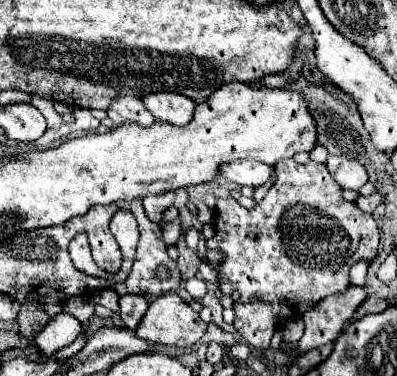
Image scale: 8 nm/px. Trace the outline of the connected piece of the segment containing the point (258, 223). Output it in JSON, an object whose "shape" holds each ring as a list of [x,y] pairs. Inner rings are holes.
{"shape":[[[289,158],[277,162],[275,170],[277,183],[255,207],[245,209],[231,197],[217,201],[217,235],[207,241],[207,249],[219,249],[223,253],[223,263],[217,269],[219,277],[231,279],[233,289],[241,293],[241,303],[253,303],[261,309],[261,313],[253,313],[251,329],[237,329],[237,333],[261,355],[269,349],[273,333],[281,329],[285,321],[301,317],[311,305],[315,305],[315,301],[321,301],[327,295],[343,293],[349,285],[351,265],[357,261],[373,261],[379,245],[375,219],[369,213],[359,211],[355,203],[343,199],[341,187],[329,175],[325,163],[309,160],[309,163],[299,165]]]}

